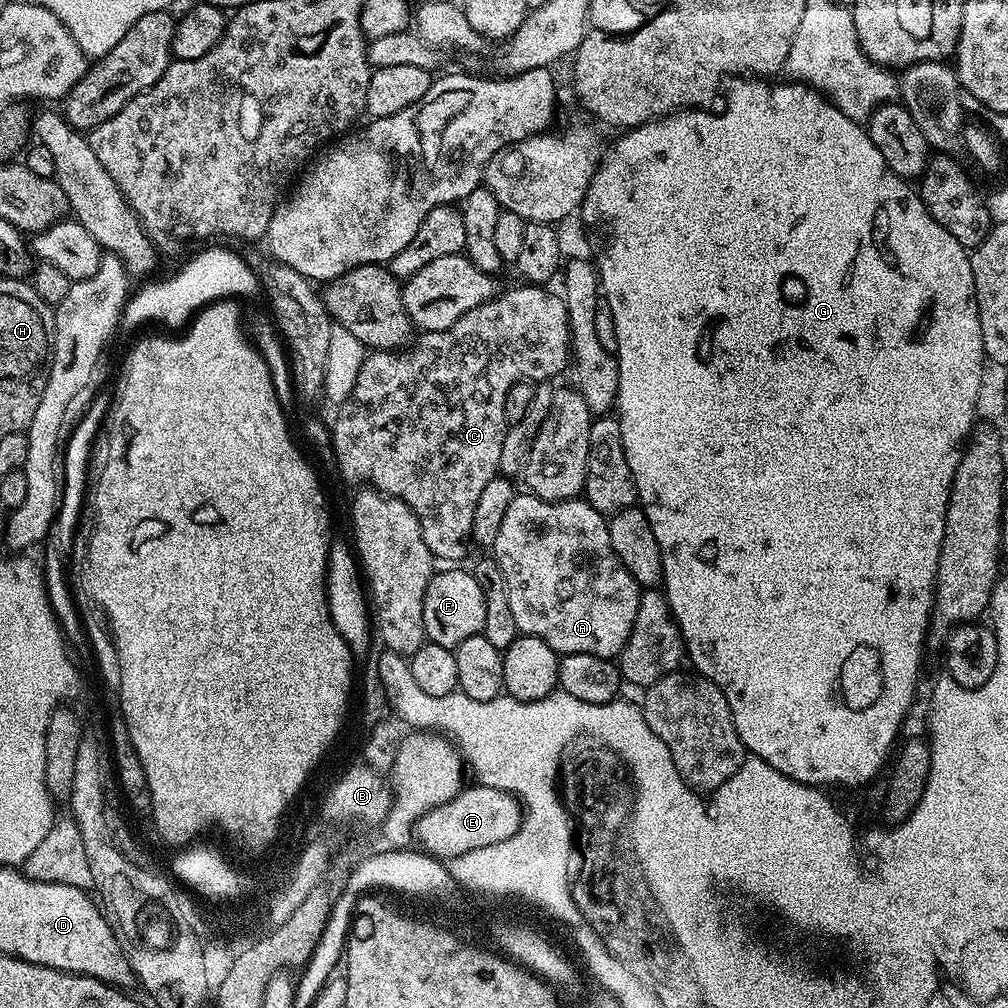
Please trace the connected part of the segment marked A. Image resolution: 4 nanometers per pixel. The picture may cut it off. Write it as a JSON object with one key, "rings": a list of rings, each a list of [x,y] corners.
{"rings":[[[518,494],[510,502],[506,515],[502,517],[502,522],[504,524],[498,529],[498,538],[490,548],[502,570],[502,578],[506,578],[506,594],[510,598],[510,611],[514,614],[514,626],[517,633],[521,636],[542,638],[542,642],[546,642],[546,646],[550,646],[560,656],[594,654],[598,658],[616,660],[625,646],[628,645],[628,639],[634,626],[634,618],[638,614],[642,586],[632,577],[630,570],[626,570],[626,566],[622,566],[618,554],[614,554],[614,546],[610,546],[610,530],[606,517],[598,510],[594,510],[594,506],[590,506],[587,499],[584,498],[543,500],[531,494]]]}

